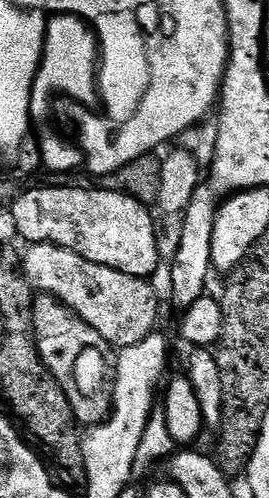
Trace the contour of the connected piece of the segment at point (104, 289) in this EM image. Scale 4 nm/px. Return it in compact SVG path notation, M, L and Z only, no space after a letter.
M38 242L27 247L28 251L24 254L24 266L22 265L22 277L26 279L33 291L42 294L51 294L53 298L60 301L63 306L69 306L79 318L86 320L86 324L90 324L90 328L94 328L94 332L98 332L98 336L102 336L102 340L106 340L109 347L123 348L138 344L138 340L144 340L146 336L150 336L157 329L156 321L160 318L160 302L156 299L156 290L151 285L149 279L139 278L138 276L130 276L126 272L118 272L114 268L106 268L106 264L94 264L94 260L86 260L86 256L78 256L78 252L74 252L70 248L62 248L55 246L49 242Z

